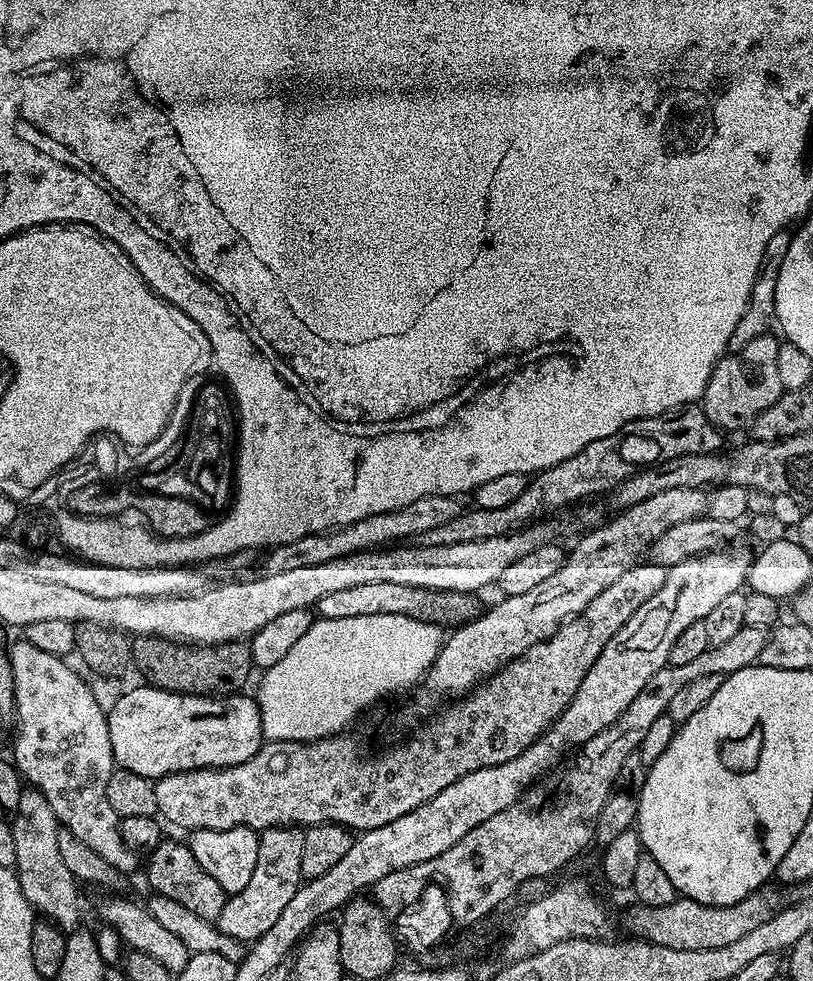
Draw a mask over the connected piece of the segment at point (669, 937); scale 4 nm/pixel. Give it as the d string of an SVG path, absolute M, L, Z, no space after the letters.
M772 886L751 892L742 898L742 902L734 902L734 906L706 906L685 896L667 906L646 906L639 902L633 905L624 912L624 928L628 931L625 933L658 946L670 946L670 950L718 950L718 946L730 946L730 942L738 942L738 938L762 926L762 922L778 911L776 892Z

